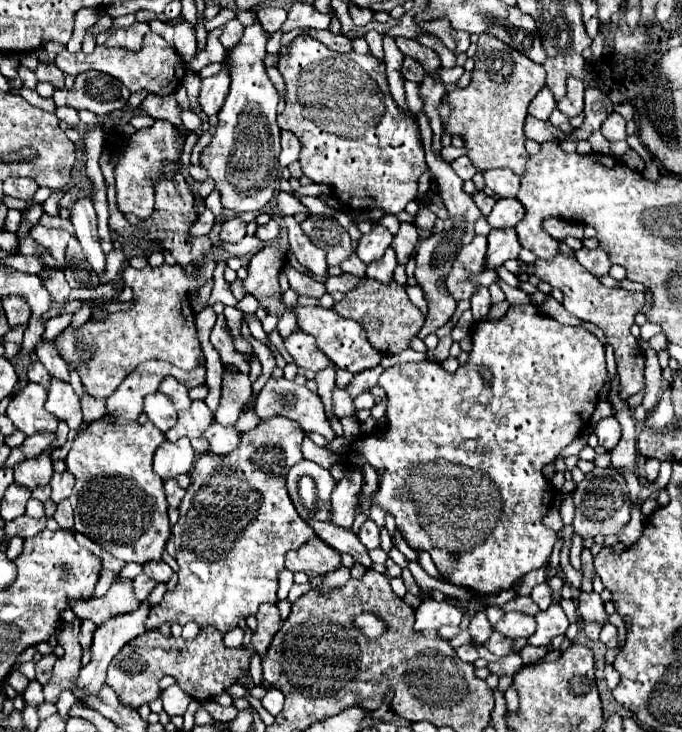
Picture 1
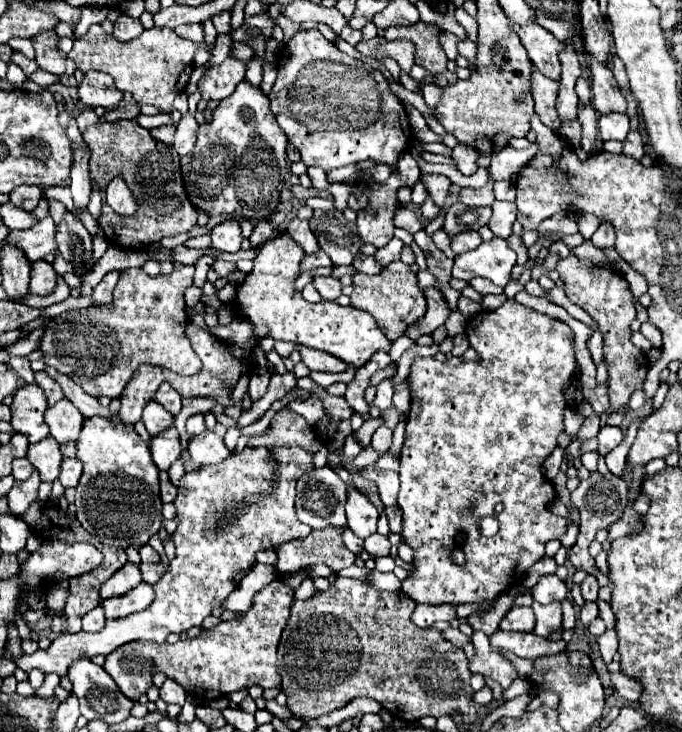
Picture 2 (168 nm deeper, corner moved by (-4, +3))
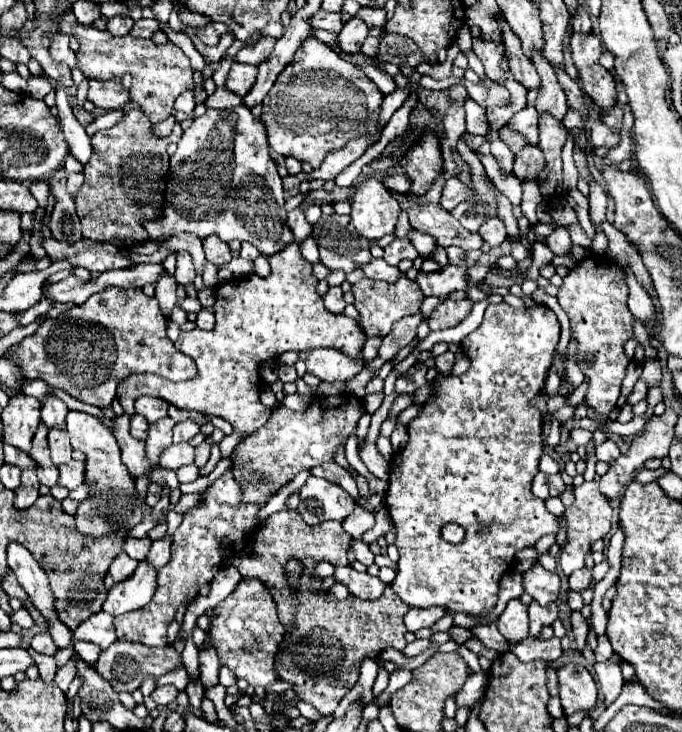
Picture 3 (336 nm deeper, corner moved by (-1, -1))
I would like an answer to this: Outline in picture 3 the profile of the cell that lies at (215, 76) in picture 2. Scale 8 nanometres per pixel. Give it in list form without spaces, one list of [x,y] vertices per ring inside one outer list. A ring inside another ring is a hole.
[[[234,63],[230,73],[228,73],[228,79],[226,79],[226,87],[230,91],[234,91],[236,95],[244,97],[250,87],[254,85],[256,81],[256,75],[258,75],[258,67],[256,65],[244,65],[244,63]]]

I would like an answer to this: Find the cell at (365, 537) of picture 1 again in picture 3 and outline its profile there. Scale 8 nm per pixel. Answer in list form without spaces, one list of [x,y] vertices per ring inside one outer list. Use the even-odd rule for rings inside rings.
[[[356,507],[354,513],[348,519],[344,519],[342,525],[344,525],[346,533],[352,535],[352,539],[360,539],[364,531],[374,527],[374,513],[364,507]]]

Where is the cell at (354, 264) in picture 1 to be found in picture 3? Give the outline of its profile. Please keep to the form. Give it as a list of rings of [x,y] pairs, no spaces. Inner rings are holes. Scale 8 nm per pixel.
[[[372,259],[370,263],[366,263],[362,267],[362,271],[366,273],[368,279],[388,281],[388,283],[394,283],[400,277],[400,269],[398,267],[390,267],[384,259]]]

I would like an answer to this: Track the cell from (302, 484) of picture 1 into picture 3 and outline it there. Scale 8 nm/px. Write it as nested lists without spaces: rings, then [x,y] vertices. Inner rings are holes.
[[[308,477],[300,489],[298,513],[308,525],[318,525],[324,521],[342,521],[354,511],[354,499],[340,487],[326,479]]]

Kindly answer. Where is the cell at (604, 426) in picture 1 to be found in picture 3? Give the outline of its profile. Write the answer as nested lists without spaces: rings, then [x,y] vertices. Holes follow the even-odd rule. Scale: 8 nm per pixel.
[[[606,439],[602,445],[598,445],[598,447],[596,447],[596,457],[598,457],[598,461],[612,463],[614,459],[618,459],[618,455],[620,455],[618,445],[616,445],[616,443],[612,443],[612,441],[608,441],[608,439]]]

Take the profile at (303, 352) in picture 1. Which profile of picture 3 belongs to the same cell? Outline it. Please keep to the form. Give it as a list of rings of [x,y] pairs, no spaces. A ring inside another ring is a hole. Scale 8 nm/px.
[[[324,347],[310,351],[306,367],[322,381],[348,381],[364,369],[364,359],[362,355],[358,359],[350,359],[338,349]]]

